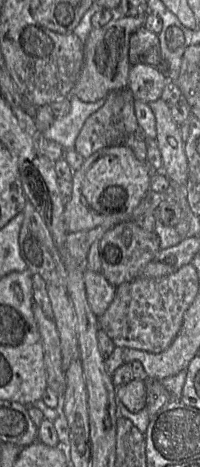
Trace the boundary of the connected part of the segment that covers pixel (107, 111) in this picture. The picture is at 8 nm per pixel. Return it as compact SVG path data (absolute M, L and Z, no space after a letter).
M128 88L109 93L104 105L90 115L76 138L74 150L85 159L108 147L128 147L138 160L147 163L147 138L139 126L134 109L135 97Z

